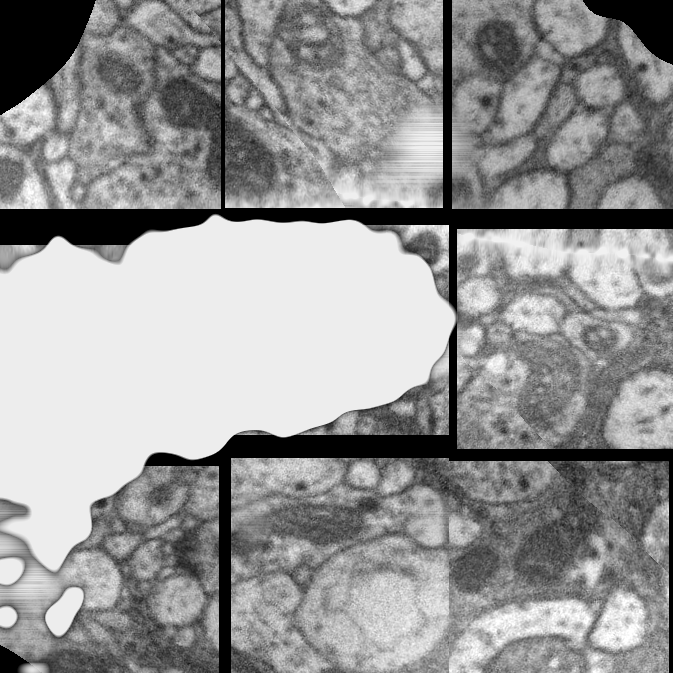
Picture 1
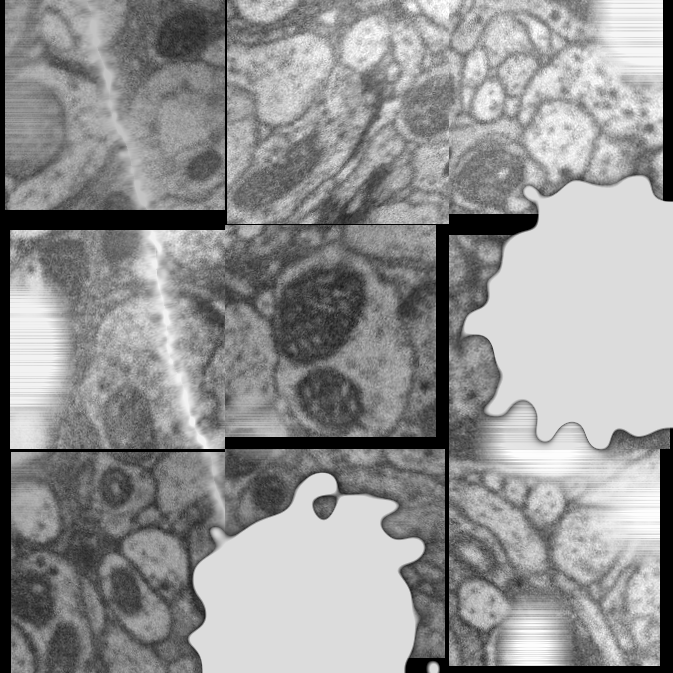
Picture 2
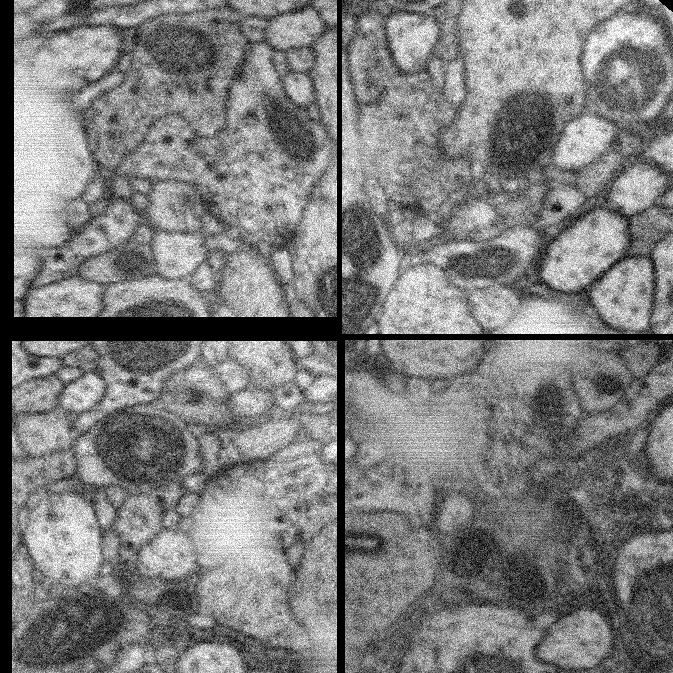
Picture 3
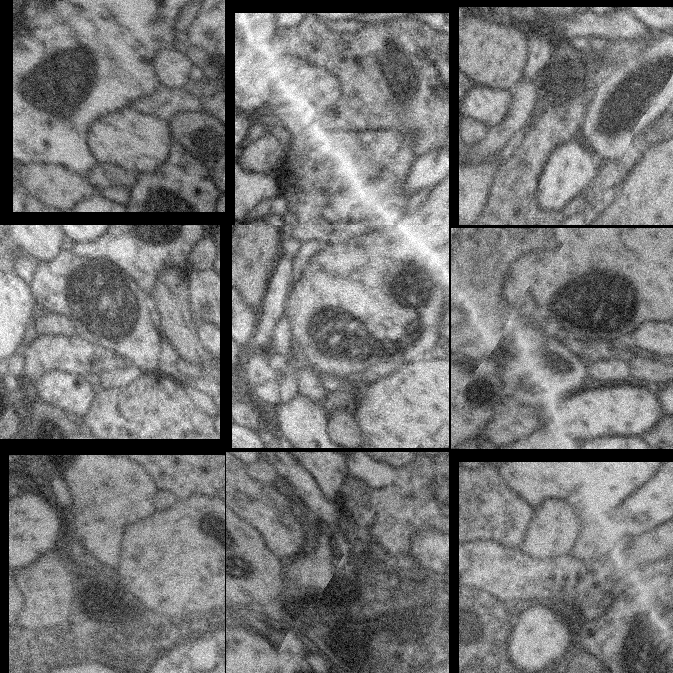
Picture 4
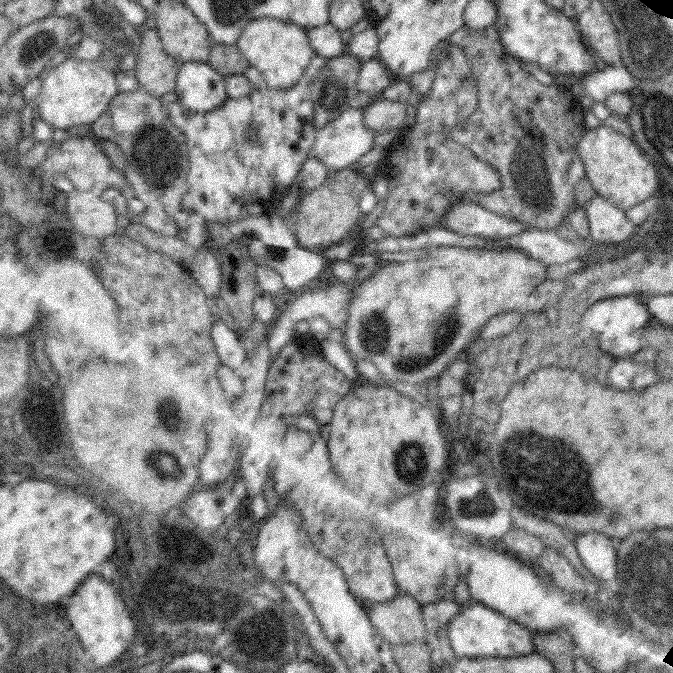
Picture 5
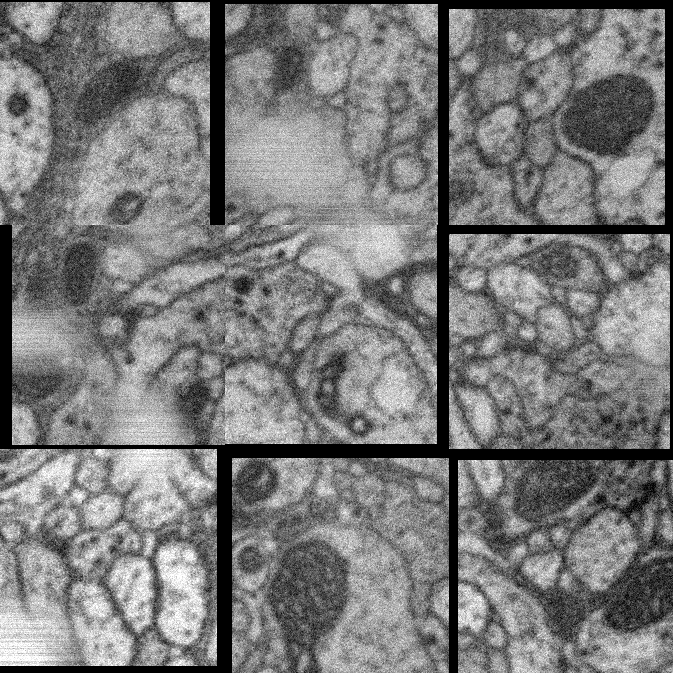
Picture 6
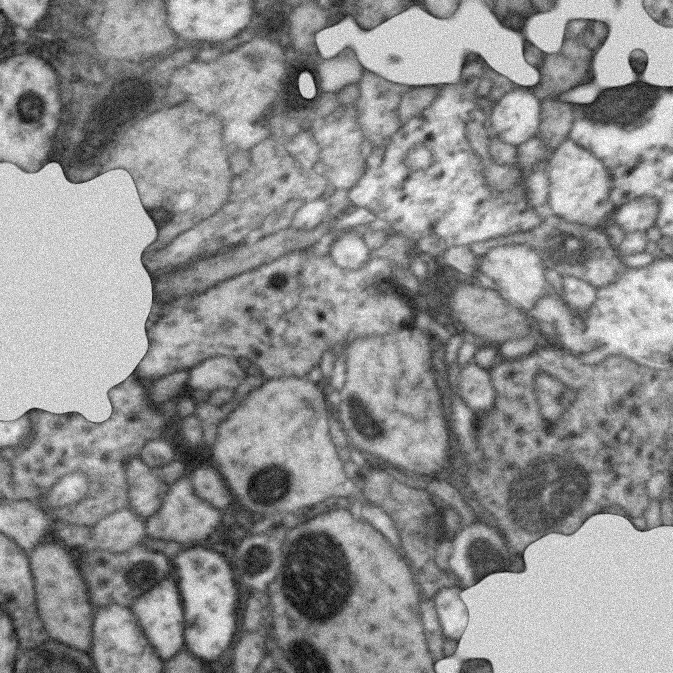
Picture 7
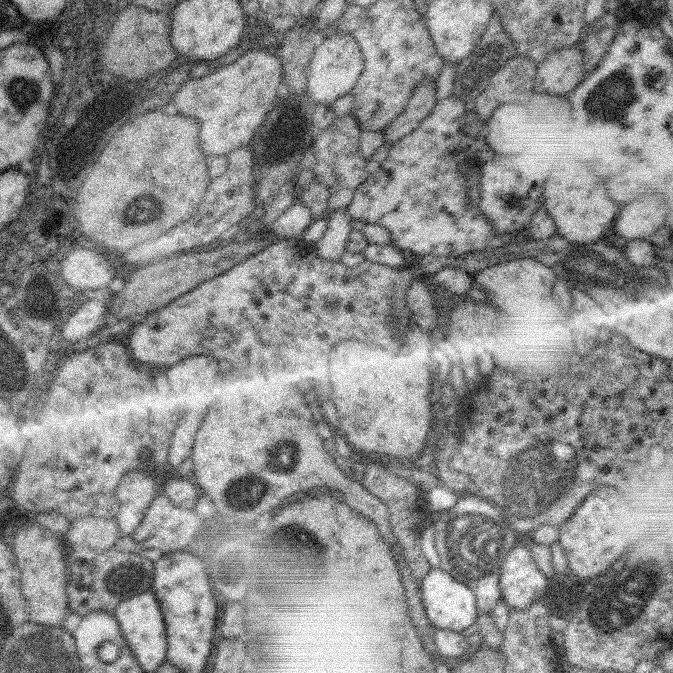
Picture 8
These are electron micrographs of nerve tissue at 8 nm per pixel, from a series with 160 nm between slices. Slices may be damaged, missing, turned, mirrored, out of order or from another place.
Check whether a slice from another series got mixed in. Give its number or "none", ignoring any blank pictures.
none

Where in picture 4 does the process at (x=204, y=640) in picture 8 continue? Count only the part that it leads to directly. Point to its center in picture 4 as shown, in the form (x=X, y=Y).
(x=622, y=409)

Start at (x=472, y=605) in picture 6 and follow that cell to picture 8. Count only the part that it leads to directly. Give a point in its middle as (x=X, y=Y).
(x=447, y=604)

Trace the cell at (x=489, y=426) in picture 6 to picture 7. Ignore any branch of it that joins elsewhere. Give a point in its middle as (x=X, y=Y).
(x=476, y=389)

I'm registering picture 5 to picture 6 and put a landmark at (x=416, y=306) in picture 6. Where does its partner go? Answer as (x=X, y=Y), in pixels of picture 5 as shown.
(x=340, y=238)

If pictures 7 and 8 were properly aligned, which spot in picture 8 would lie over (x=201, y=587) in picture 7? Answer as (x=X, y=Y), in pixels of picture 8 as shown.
(x=184, y=586)

